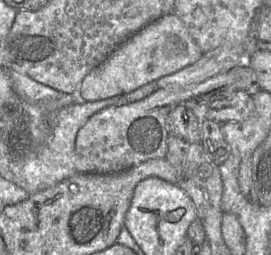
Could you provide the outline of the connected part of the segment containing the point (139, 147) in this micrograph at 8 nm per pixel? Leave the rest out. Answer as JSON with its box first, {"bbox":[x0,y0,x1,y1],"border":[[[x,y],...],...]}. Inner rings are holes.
{"bbox":[73,72,235,173],"border":[[[227,72],[194,86],[170,85],[142,100],[101,109],[77,133],[73,155],[76,173],[118,173],[149,159],[165,158],[169,136],[167,117],[176,106],[185,105],[198,116],[197,105],[229,98],[235,91],[234,80]]]}

